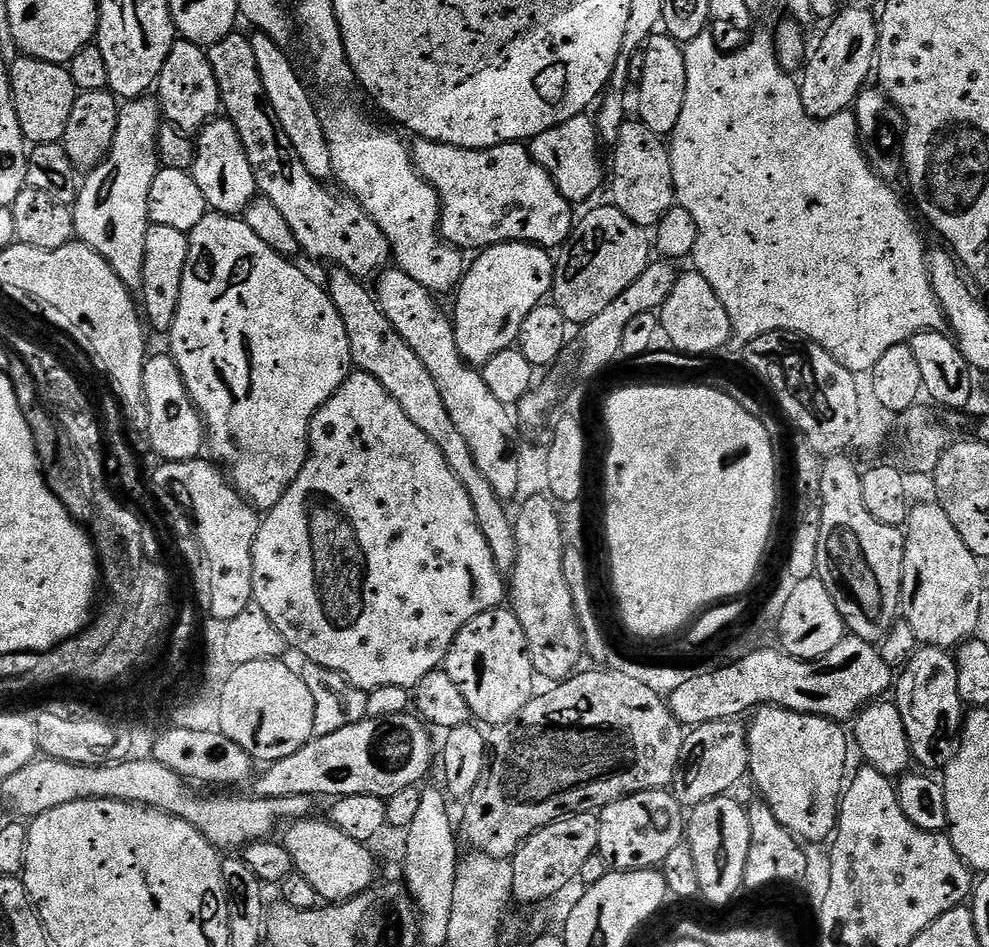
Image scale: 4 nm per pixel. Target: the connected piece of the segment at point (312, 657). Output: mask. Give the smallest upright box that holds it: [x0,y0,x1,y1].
[252,370,506,693]

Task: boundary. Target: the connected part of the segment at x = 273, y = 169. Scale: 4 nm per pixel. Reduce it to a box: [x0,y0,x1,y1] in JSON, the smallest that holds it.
[207,30,390,278]

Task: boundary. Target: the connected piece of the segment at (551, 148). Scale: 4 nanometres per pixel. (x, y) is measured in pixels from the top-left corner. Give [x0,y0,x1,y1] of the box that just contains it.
[530,114,606,206]

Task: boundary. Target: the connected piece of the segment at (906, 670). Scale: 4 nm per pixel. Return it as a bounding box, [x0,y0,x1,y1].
[894,647,966,770]

